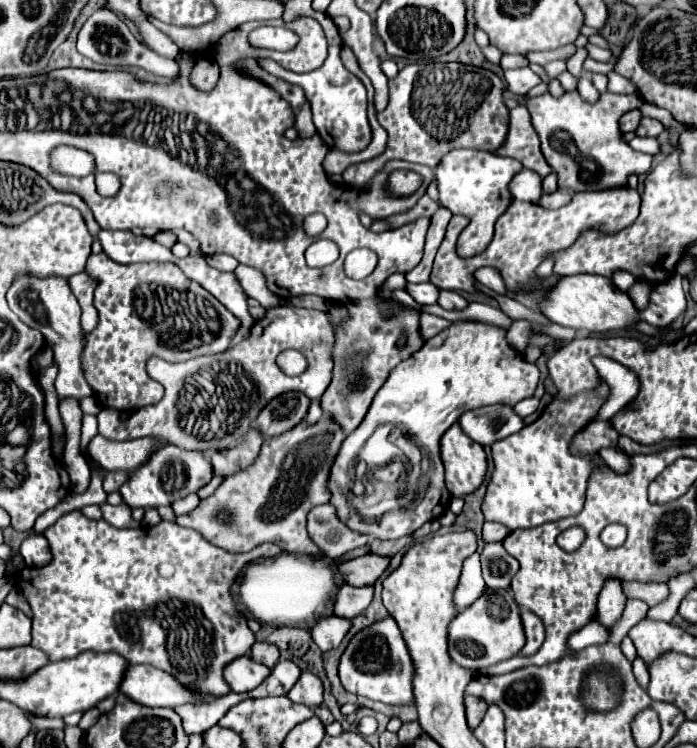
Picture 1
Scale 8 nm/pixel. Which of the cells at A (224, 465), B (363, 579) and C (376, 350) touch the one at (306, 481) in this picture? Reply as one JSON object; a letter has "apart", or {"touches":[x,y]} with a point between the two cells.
{"A":{"touches":[249,465]},"B":"apart","C":{"touches":[336,423]}}

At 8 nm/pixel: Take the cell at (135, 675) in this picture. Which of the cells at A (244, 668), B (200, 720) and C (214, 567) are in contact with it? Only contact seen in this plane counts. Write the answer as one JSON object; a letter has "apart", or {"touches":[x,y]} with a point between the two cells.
{"A":"apart","B":{"touches":[187,703]},"C":{"touches":[171,674]}}

